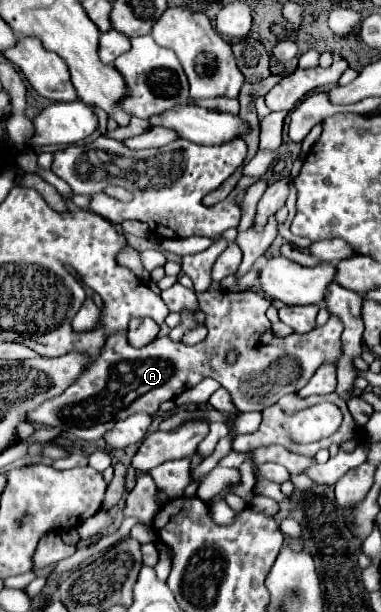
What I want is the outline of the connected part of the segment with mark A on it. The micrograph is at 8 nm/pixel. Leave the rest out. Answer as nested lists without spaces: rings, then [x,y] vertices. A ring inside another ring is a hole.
[[[205,290],[197,292],[197,300],[203,310],[209,310],[209,334],[203,342],[185,346],[163,336],[155,338],[149,346],[133,348],[128,342],[127,331],[113,333],[107,337],[99,359],[84,369],[63,394],[41,402],[33,412],[29,412],[25,422],[61,428],[91,442],[99,440],[115,422],[135,412],[155,414],[161,402],[177,398],[203,378],[215,378],[223,388],[227,388],[237,410],[263,410],[273,406],[283,394],[301,390],[323,363],[337,365],[341,357],[344,327],[336,316],[331,316],[324,326],[309,334],[279,338],[273,334],[271,322],[265,318],[271,300],[261,294],[251,290]],[[231,348],[239,352],[235,364],[225,362],[225,352]]]

